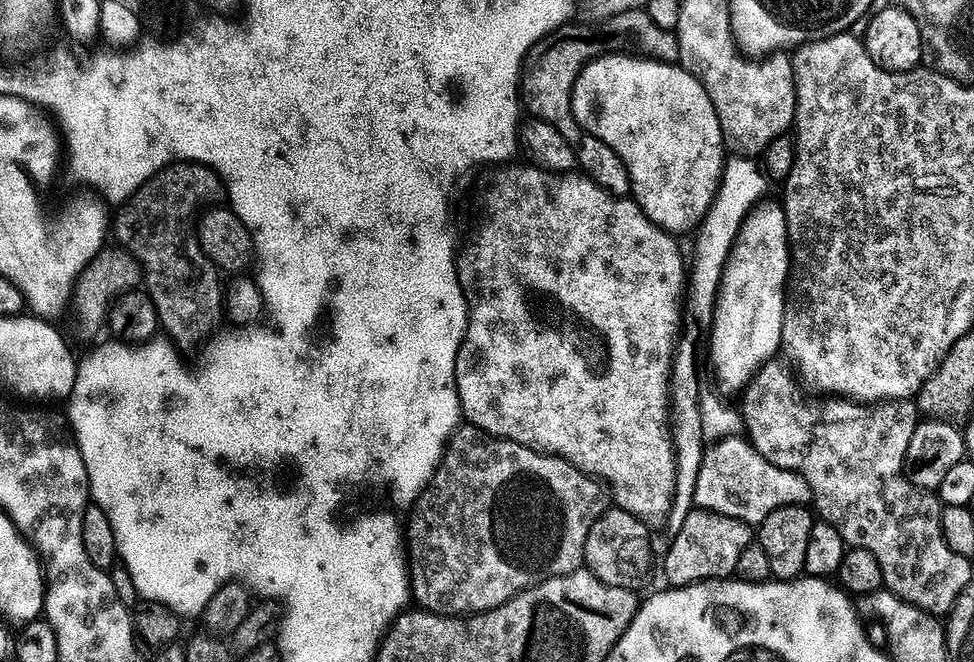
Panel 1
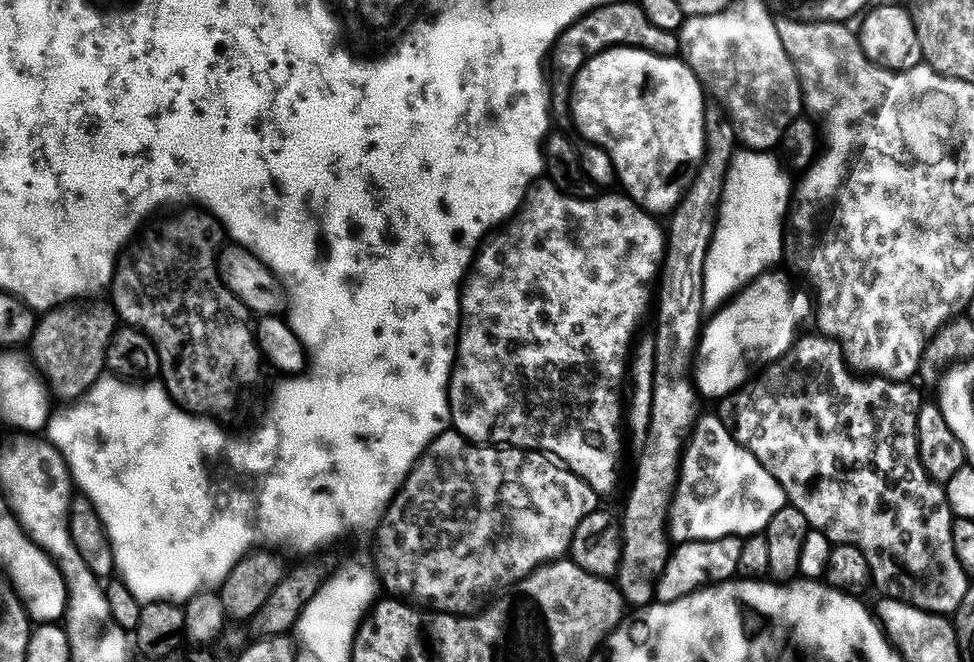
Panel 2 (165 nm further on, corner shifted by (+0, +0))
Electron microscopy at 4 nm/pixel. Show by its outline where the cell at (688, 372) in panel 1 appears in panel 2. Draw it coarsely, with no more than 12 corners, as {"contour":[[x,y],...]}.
{"contour":[[704,320],[656,322],[648,451],[624,504],[618,587],[639,610],[670,555],[668,506]]}

